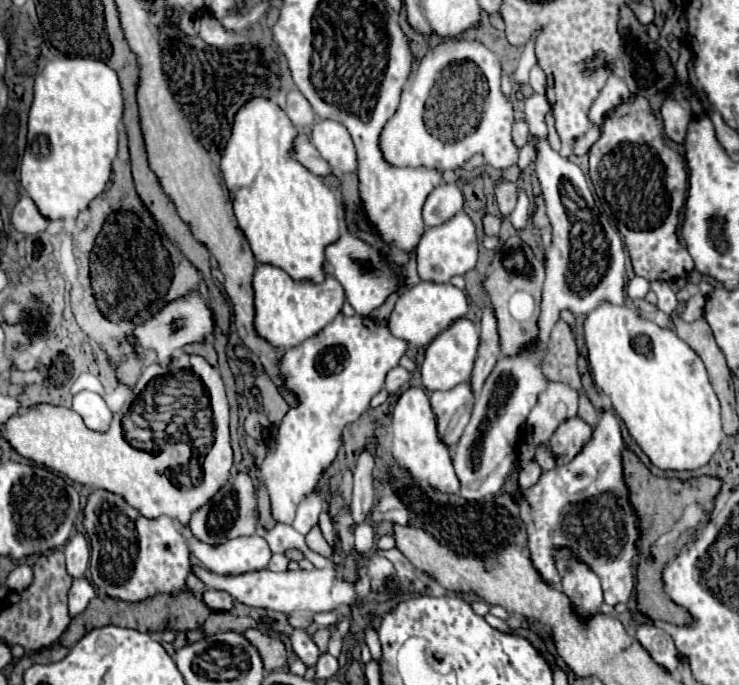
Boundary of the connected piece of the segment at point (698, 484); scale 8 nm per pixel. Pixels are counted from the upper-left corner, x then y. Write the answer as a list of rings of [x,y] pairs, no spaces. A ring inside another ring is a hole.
[[[623,448],[623,476],[629,488],[629,498],[635,514],[639,514],[639,546],[637,546],[637,610],[651,620],[665,620],[671,624],[689,624],[691,616],[687,610],[677,606],[663,592],[661,572],[667,562],[671,562],[685,542],[691,542],[703,524],[709,520],[709,512],[713,510],[713,500],[719,492],[721,482],[717,478],[701,476],[687,482],[679,482],[675,478],[655,478],[641,464],[641,460],[627,448]],[[669,486],[671,486],[671,502],[669,502]]]

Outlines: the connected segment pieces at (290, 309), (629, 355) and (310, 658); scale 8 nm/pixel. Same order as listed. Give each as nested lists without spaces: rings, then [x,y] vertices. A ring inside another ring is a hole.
[[[259,264],[253,276],[253,296],[255,296],[255,332],[259,338],[267,340],[277,350],[287,350],[299,346],[303,340],[315,336],[323,326],[327,326],[339,312],[345,302],[343,286],[327,274],[325,282],[295,282],[281,268]]]
[[[603,304],[585,320],[583,340],[589,350],[589,370],[597,390],[611,398],[617,416],[627,426],[631,438],[641,446],[653,466],[661,470],[697,470],[717,452],[723,434],[719,418],[719,400],[709,384],[701,358],[673,330],[659,328],[653,320],[641,316],[633,306]]]
[[[295,630],[291,634],[291,644],[293,644],[293,652],[299,656],[299,660],[305,662],[307,668],[313,668],[317,664],[319,650],[305,630]]]

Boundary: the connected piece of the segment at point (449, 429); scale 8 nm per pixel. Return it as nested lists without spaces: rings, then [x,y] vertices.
[[[459,384],[447,392],[433,392],[429,396],[429,402],[435,410],[439,438],[443,438],[443,444],[447,448],[453,448],[471,418],[475,396],[469,384]]]

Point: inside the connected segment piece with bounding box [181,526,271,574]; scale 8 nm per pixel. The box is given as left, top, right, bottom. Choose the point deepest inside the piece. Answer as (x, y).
(240, 555)

